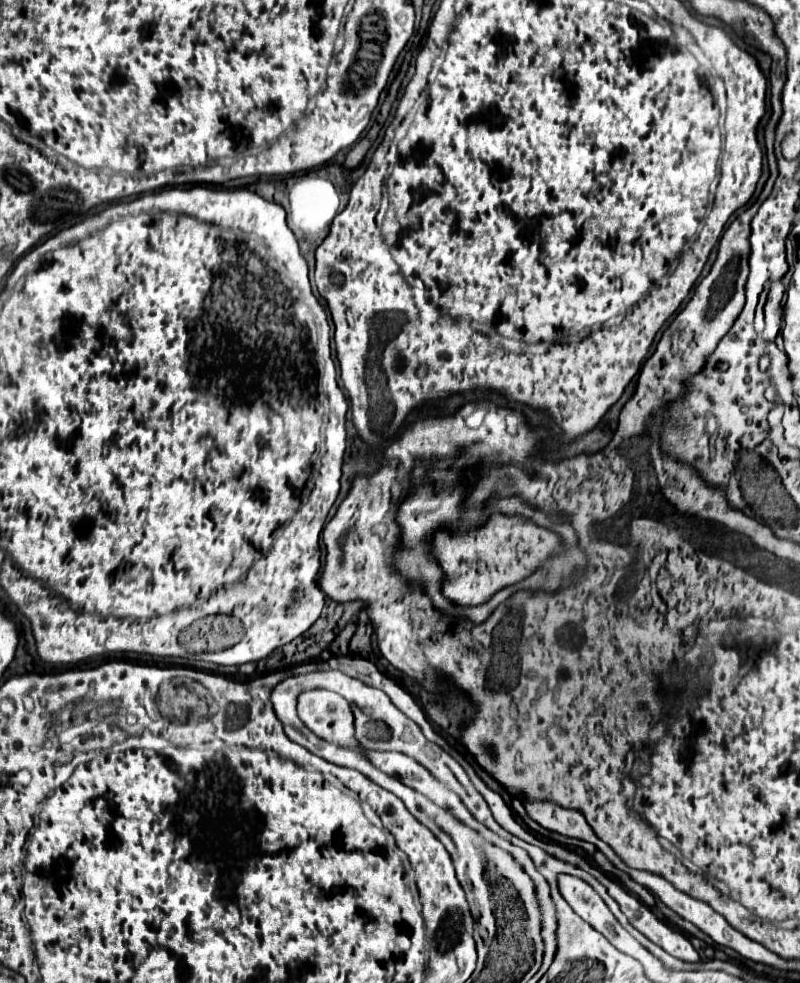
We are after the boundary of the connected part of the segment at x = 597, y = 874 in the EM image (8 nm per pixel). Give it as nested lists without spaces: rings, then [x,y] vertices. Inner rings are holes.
[[[563,849],[563,859],[565,861],[571,861],[573,865],[577,865],[577,867],[581,867],[583,871],[587,871],[587,873],[591,873],[597,881],[601,881],[605,887],[607,887],[607,893],[619,903],[619,907],[621,907],[621,911],[627,915],[627,919],[631,921],[631,925],[637,929],[637,931],[641,931],[649,941],[653,941],[655,945],[659,945],[659,947],[663,947],[667,953],[671,953],[673,957],[677,957],[677,959],[681,959],[681,961],[689,961],[689,963],[697,963],[699,961],[699,953],[695,951],[695,947],[689,943],[689,939],[685,937],[685,933],[678,930],[675,931],[669,925],[665,924],[661,920],[657,918],[657,916],[653,913],[653,911],[643,905],[637,897],[633,897],[631,893],[627,893],[619,883],[615,883],[613,879],[609,879],[603,871],[599,871],[599,869],[595,869],[591,863],[587,863],[581,855],[577,855],[577,853],[573,853],[573,851],[569,851],[569,849]]]

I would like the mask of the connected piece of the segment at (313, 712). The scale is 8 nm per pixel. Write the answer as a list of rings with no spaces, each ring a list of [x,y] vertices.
[[[327,689],[305,691],[297,699],[297,715],[319,739],[343,749],[361,751],[355,739],[351,707],[341,695]]]

